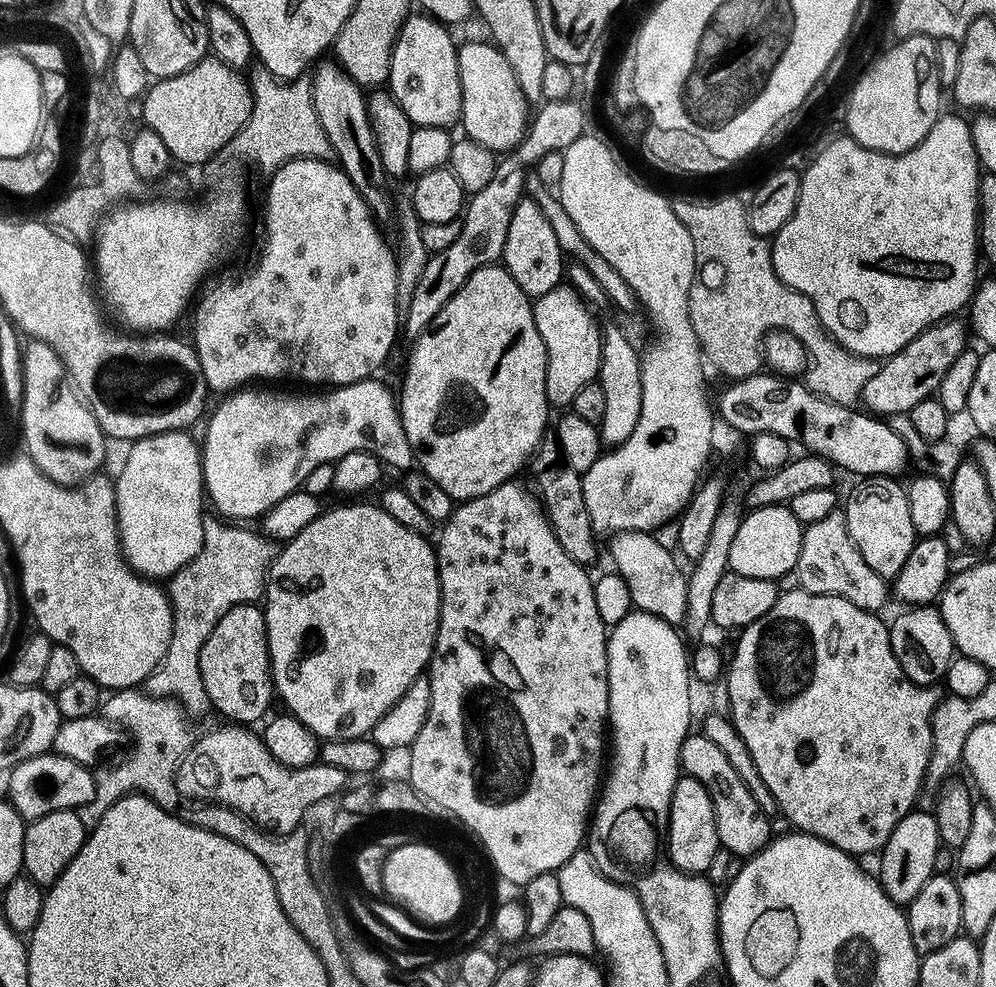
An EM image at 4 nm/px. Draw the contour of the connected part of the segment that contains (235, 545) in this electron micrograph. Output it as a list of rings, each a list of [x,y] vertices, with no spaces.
[[[205,519],[202,550],[198,550],[198,554],[167,581],[168,600],[172,603],[172,637],[160,665],[148,675],[146,681],[151,695],[175,700],[192,718],[210,708],[200,673],[202,646],[206,638],[210,638],[222,614],[234,606],[250,604],[263,597],[268,568],[278,551],[277,541],[259,531],[251,532],[248,529],[251,527],[215,519]]]

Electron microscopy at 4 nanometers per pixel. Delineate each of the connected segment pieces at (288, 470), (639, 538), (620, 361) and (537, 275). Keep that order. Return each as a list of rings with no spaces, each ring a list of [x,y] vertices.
[[[376,378],[359,380],[353,384],[342,384],[333,387],[325,396],[291,396],[288,392],[248,392],[252,390],[237,390],[231,394],[225,395],[224,400],[212,412],[212,417],[208,420],[208,429],[204,432],[202,439],[202,463],[204,465],[204,487],[206,489],[207,499],[217,508],[221,517],[227,518],[232,522],[252,522],[255,518],[263,517],[264,513],[269,512],[274,506],[274,502],[282,502],[286,494],[297,491],[303,485],[308,474],[313,473],[318,466],[323,463],[331,464],[340,460],[346,454],[351,452],[374,452],[380,457],[381,461],[389,469],[400,468],[399,470],[408,470],[413,467],[414,453],[410,446],[410,438],[406,438],[406,430],[400,421],[400,409],[398,407],[397,397],[384,384],[379,384]]]
[[[617,532],[611,537],[612,545],[609,546],[608,552],[612,555],[611,567],[617,576],[621,576],[630,586],[630,598],[632,599],[633,609],[645,612],[646,614],[656,615],[664,619],[666,623],[673,626],[680,626],[684,623],[686,614],[686,586],[688,577],[685,569],[680,569],[680,564],[675,560],[673,549],[661,546],[656,541],[652,532]]]
[[[605,327],[600,341],[600,375],[598,383],[604,392],[606,411],[602,413],[599,424],[600,439],[605,445],[624,444],[630,434],[634,434],[634,426],[638,426],[638,418],[642,414],[642,356],[628,336],[620,328]]]
[[[521,198],[513,212],[513,217],[510,218],[510,226],[506,230],[502,266],[529,298],[541,296],[561,287],[565,279],[564,251],[558,246],[558,238],[554,238],[554,229],[550,227],[550,222],[546,222],[546,214],[542,214],[542,210],[533,200]]]

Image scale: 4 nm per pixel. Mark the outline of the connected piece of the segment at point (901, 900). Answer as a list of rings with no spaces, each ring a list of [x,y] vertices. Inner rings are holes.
[[[913,810],[894,826],[894,834],[886,841],[882,851],[879,853],[880,872],[878,879],[884,888],[884,893],[895,902],[895,904],[906,906],[926,886],[930,877],[937,875],[936,859],[942,851],[938,822],[931,811],[920,812]]]

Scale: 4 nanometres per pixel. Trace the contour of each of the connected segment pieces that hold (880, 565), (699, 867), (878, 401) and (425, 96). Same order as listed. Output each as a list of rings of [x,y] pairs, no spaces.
[[[870,476],[859,481],[860,484],[848,496],[848,501],[843,501],[842,511],[844,513],[844,521],[848,527],[850,538],[854,542],[854,546],[858,546],[858,550],[862,554],[862,558],[866,558],[866,566],[870,566],[870,570],[874,570],[874,574],[878,574],[885,582],[891,582],[902,570],[902,566],[906,566],[906,558],[910,558],[910,550],[917,542],[918,534],[914,530],[914,522],[910,522],[910,506],[908,505],[908,494],[905,485],[899,479],[891,476]]]
[[[681,775],[674,786],[674,794],[668,811],[666,829],[666,856],[681,872],[689,874],[707,873],[707,868],[721,851],[718,826],[714,818],[714,802],[708,787],[698,782],[695,776]]]
[[[949,318],[938,324],[931,324],[925,332],[918,334],[918,338],[914,338],[914,342],[898,350],[898,354],[887,357],[873,371],[872,377],[860,392],[863,407],[880,418],[903,417],[914,406],[918,406],[918,402],[939,393],[942,378],[946,378],[946,370],[950,370],[954,358],[958,358],[958,354],[969,347],[970,328],[961,320]]]
[[[427,14],[409,15],[400,27],[400,33],[396,39],[396,45],[392,51],[390,62],[390,74],[388,75],[387,87],[392,96],[402,106],[406,118],[410,118],[413,126],[418,128],[447,128],[453,127],[452,123],[460,120],[462,110],[462,82],[458,70],[457,41],[452,41],[452,36],[447,27],[439,20],[433,19]]]

